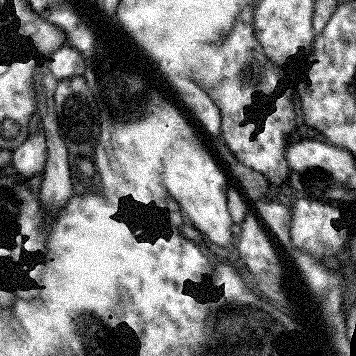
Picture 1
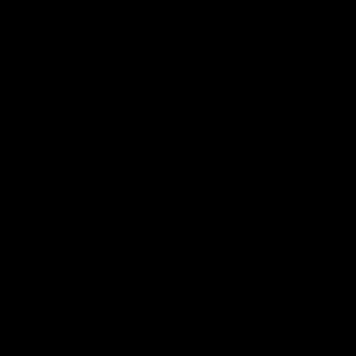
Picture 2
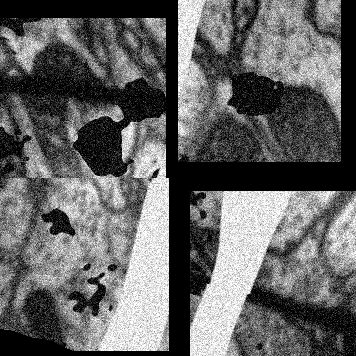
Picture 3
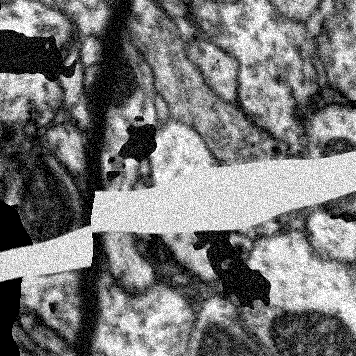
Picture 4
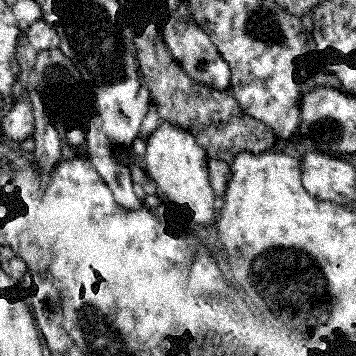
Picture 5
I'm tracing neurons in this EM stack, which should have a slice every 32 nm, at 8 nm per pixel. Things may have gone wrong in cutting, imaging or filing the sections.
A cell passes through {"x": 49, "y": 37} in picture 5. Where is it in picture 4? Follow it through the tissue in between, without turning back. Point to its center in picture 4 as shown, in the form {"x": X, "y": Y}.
{"x": 92, "y": 53}

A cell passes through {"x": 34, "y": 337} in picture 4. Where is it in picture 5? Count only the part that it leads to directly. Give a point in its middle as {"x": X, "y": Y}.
{"x": 16, "y": 268}

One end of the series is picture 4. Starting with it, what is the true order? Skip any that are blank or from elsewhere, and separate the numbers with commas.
4, 3, 1, 5

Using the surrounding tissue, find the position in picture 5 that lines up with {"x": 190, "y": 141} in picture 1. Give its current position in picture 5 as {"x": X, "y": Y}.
{"x": 170, "y": 118}

